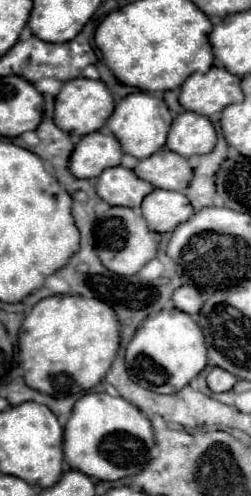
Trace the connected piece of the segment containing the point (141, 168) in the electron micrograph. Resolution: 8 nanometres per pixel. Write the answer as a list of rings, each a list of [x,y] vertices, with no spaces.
[[[167,149],[157,151],[155,155],[139,161],[133,171],[143,181],[149,181],[153,187],[171,191],[185,191],[193,175],[189,161]]]

